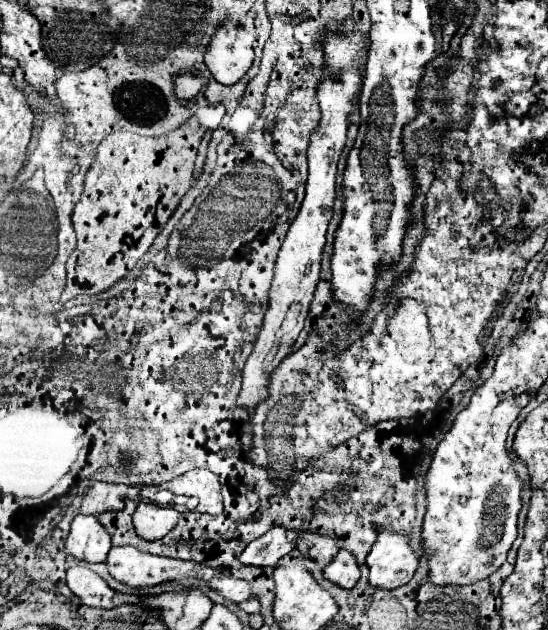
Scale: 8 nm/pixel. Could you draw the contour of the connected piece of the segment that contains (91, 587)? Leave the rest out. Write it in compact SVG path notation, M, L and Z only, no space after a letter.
M70 567L66 571L66 583L84 605L96 609L114 609L118 605L128 605L134 601L134 595L120 595L112 591L106 581L88 567Z

